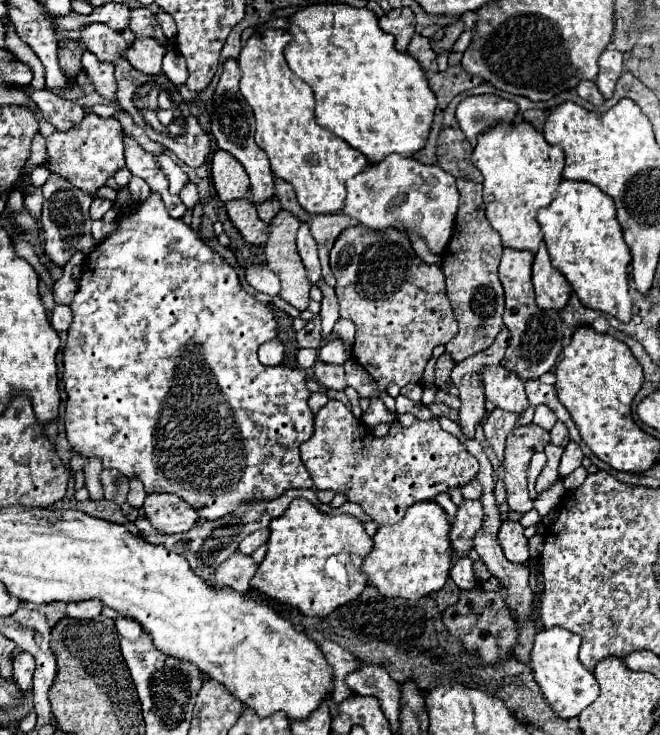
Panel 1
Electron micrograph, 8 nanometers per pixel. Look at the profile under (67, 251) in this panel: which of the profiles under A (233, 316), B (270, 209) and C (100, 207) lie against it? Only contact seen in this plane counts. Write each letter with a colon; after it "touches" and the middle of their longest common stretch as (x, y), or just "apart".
A: touches (92, 250)
B: apart
C: touches (89, 209)

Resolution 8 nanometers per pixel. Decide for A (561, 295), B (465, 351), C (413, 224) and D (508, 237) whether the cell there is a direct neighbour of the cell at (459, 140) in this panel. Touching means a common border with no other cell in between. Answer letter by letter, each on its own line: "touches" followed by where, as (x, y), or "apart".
A: apart
B: touches (470, 180)
C: touches (446, 172)
D: touches (476, 166)

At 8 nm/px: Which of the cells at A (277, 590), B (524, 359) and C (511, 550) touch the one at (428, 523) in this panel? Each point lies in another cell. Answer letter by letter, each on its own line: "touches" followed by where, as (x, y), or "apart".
A: touches (363, 561)
B: apart
C: apart

